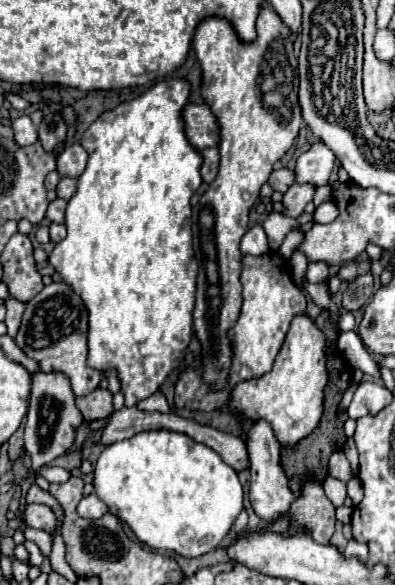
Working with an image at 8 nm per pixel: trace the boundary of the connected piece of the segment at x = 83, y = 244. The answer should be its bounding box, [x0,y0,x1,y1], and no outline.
[48,80,202,406]

